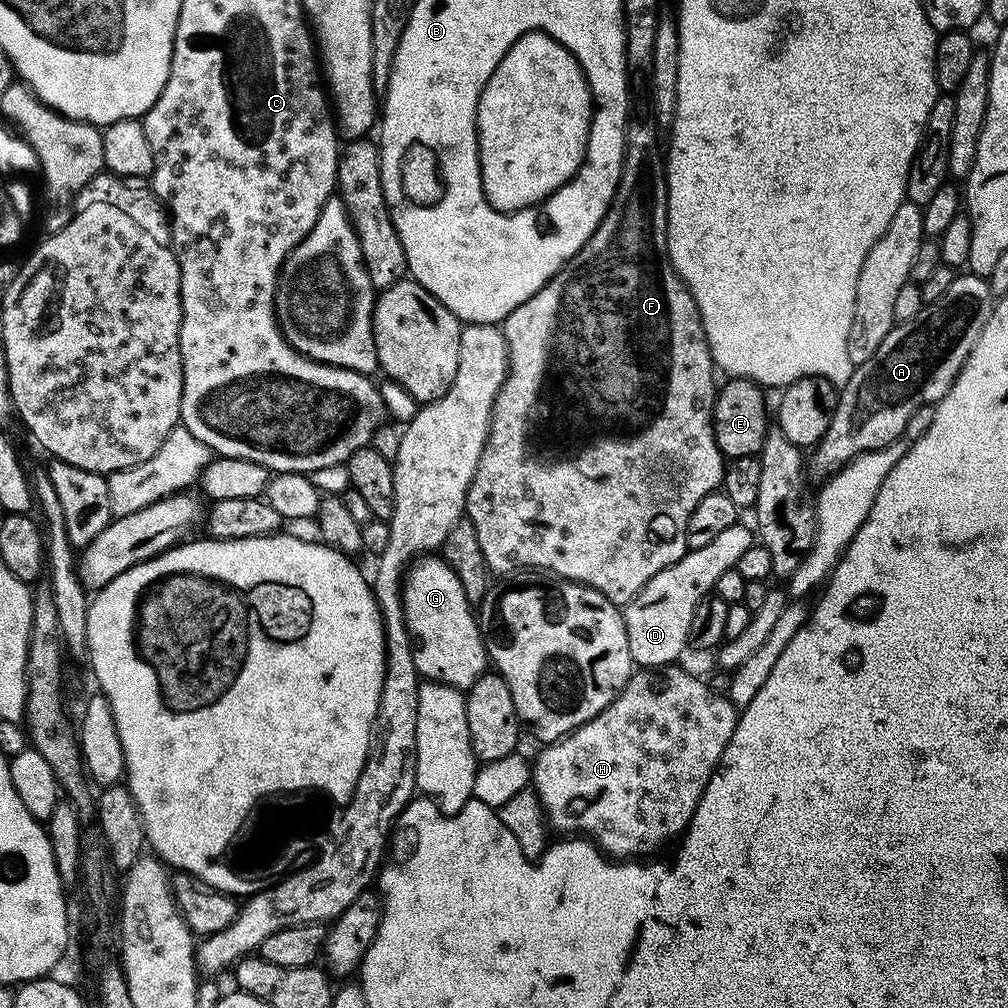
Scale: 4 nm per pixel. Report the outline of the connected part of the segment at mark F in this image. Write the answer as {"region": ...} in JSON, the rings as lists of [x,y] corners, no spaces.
{"region":[[[633,111],[629,115],[618,190],[602,222],[574,258],[503,320],[502,331],[508,344],[508,377],[492,407],[492,428],[488,431],[478,470],[468,487],[466,505],[466,518],[474,522],[478,546],[482,546],[489,573],[507,574],[514,566],[543,570],[563,580],[590,586],[617,606],[627,606],[654,574],[662,574],[662,570],[674,566],[690,551],[686,542],[690,514],[694,514],[694,506],[708,492],[715,492],[723,485],[726,467],[726,457],[721,454],[712,429],[712,407],[718,391],[718,380],[712,377],[712,351],[692,293],[668,257],[668,178],[660,135],[661,129],[651,111]]]}

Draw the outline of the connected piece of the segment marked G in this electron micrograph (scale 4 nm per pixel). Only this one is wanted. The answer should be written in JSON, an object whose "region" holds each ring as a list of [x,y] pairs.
{"region":[[[425,554],[404,573],[404,621],[413,638],[412,653],[416,669],[425,681],[449,684],[466,690],[489,667],[488,652],[480,634],[477,613],[444,559]]]}

